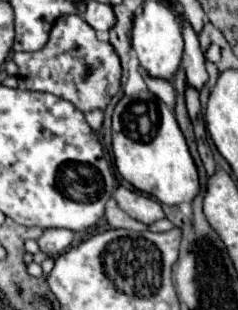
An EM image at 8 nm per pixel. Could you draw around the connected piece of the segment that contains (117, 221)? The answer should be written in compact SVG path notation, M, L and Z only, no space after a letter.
M110 199L110 201L106 203L106 219L108 219L108 223L110 223L112 227L116 227L116 229L132 229L132 231L146 231L146 229L148 229L148 225L144 225L144 223L140 223L140 221L134 221L132 217L128 217L128 215L116 205L114 199Z

